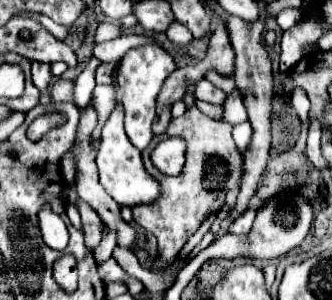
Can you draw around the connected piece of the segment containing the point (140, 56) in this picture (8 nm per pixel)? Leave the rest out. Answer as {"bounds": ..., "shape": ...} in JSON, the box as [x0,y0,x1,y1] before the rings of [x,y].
{"bounds":[115,43,175,151],"shape":[[[155,43],[129,49],[123,55],[121,63],[119,63],[115,81],[117,81],[119,89],[123,91],[121,99],[123,99],[123,107],[125,107],[125,131],[127,131],[129,141],[139,151],[143,151],[151,143],[151,139],[153,139],[151,125],[153,125],[153,119],[155,119],[155,97],[157,97],[163,81],[167,79],[167,75],[173,69],[175,69],[173,57],[163,47],[159,47]]]}

